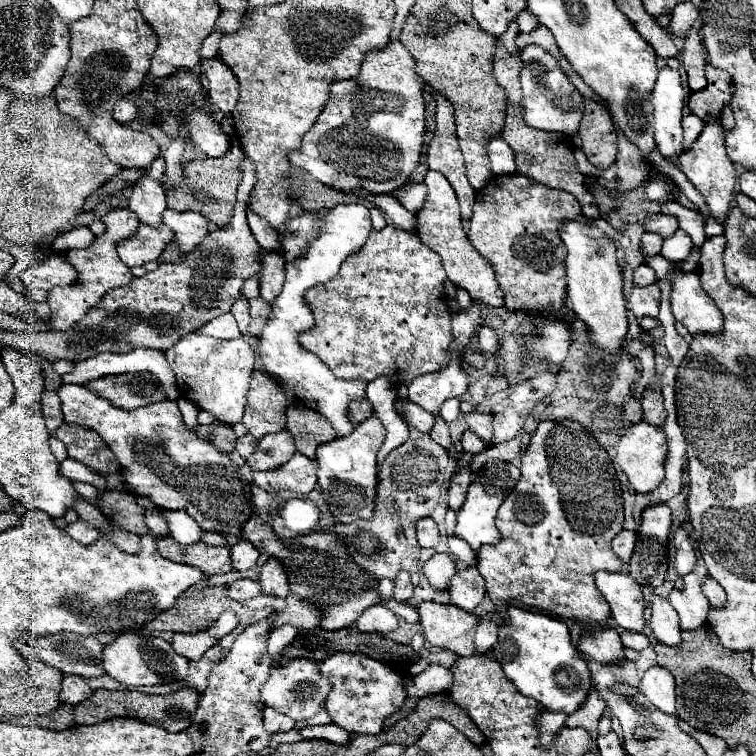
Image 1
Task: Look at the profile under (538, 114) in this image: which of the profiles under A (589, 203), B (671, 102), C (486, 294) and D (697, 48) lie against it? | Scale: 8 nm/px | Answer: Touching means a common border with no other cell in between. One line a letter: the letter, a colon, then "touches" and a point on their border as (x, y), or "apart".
A: touches (523, 106)
B: apart
C: apart
D: apart

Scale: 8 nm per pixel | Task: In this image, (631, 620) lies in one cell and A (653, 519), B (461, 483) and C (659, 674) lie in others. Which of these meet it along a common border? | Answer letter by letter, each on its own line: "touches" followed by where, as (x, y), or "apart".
A: touches (633, 578)
B: apart
C: apart

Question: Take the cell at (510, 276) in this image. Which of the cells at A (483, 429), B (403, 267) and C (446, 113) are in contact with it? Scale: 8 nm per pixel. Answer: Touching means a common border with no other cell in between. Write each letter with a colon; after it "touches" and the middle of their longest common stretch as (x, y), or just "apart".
A: apart
B: apart
C: touches (472, 207)

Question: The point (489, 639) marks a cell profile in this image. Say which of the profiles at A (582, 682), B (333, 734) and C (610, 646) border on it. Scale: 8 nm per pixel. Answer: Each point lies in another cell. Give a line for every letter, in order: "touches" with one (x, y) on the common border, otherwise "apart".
A: touches (496, 639)
B: apart
C: apart

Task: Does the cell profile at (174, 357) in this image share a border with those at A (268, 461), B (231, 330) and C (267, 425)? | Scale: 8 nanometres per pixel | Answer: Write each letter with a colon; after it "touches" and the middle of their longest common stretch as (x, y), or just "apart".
A: apart
B: touches (216, 337)
C: touches (246, 395)

